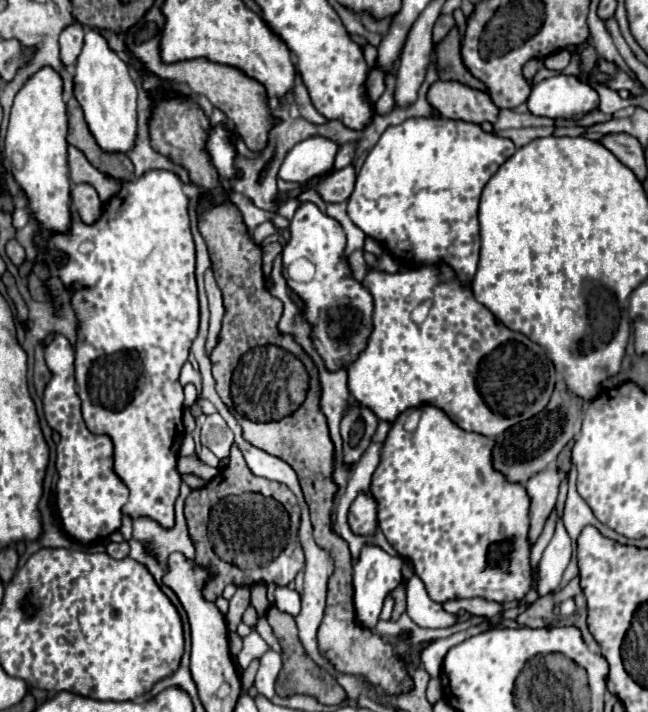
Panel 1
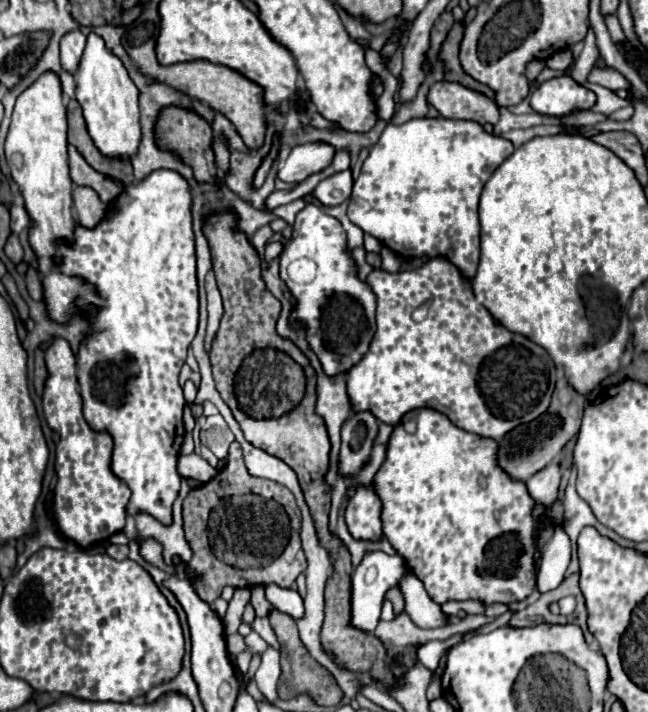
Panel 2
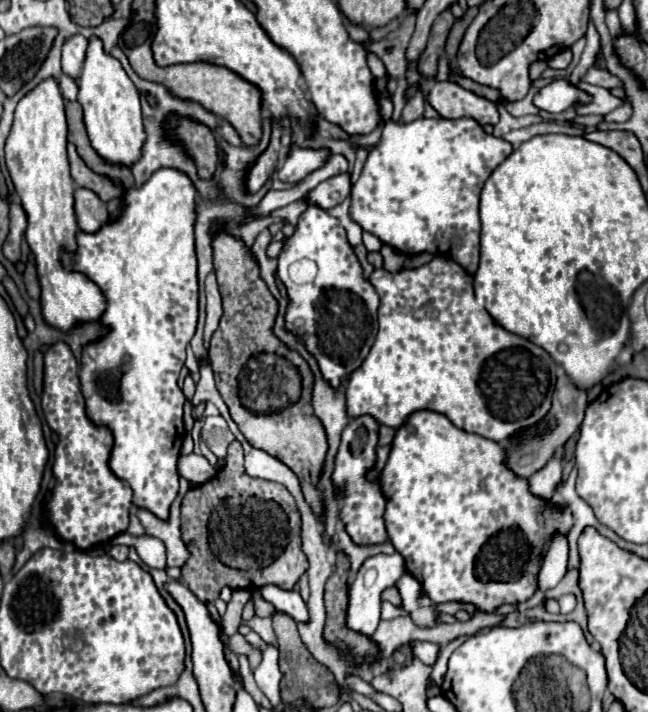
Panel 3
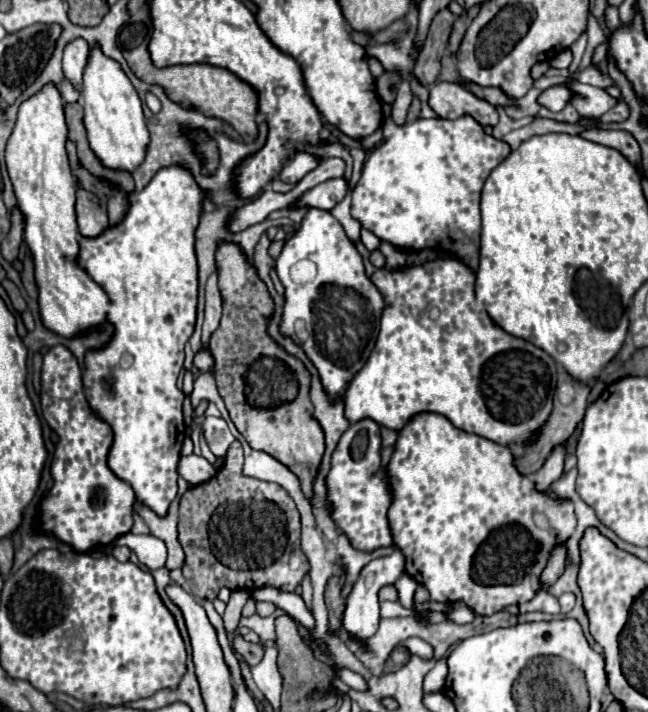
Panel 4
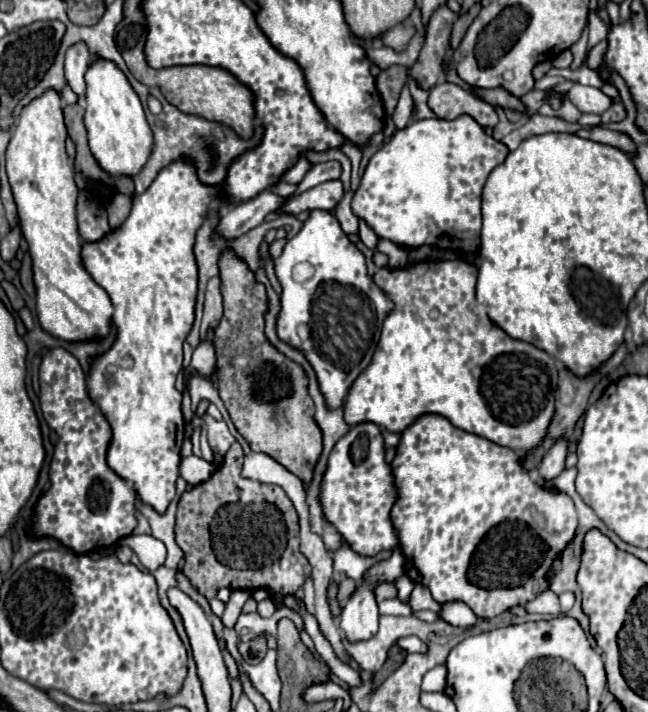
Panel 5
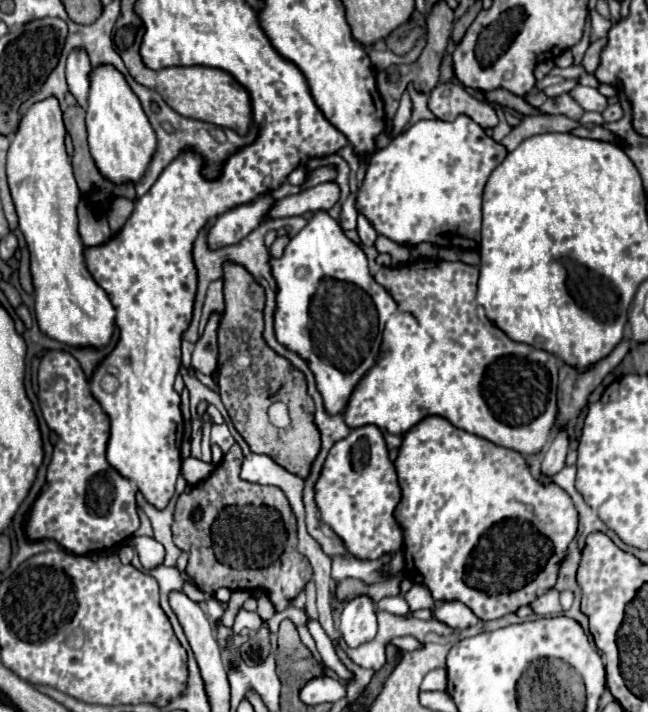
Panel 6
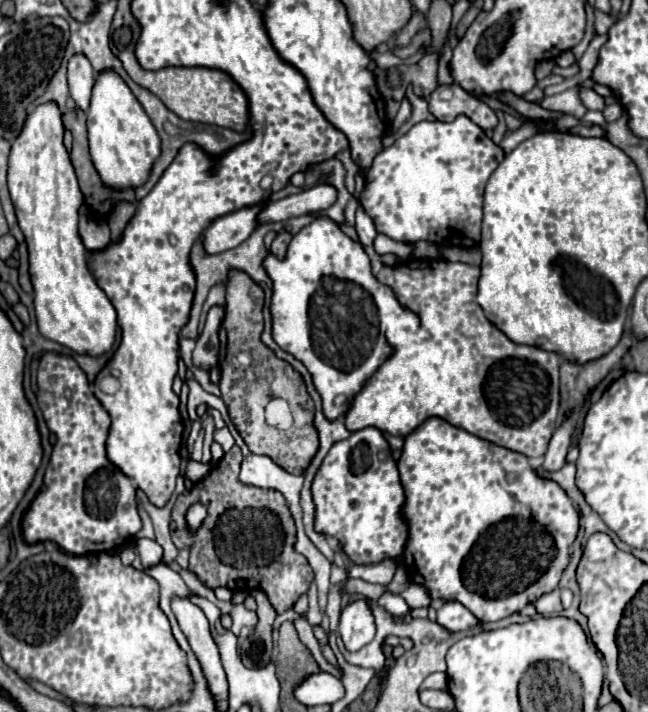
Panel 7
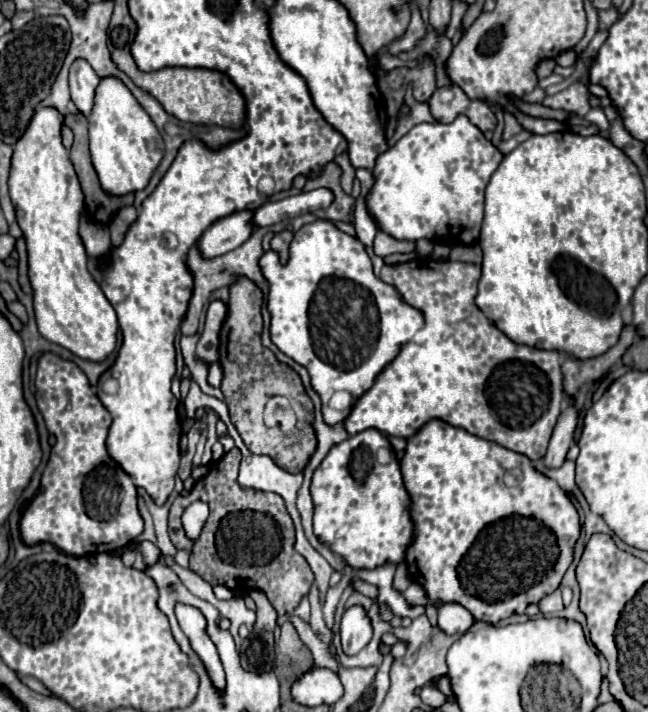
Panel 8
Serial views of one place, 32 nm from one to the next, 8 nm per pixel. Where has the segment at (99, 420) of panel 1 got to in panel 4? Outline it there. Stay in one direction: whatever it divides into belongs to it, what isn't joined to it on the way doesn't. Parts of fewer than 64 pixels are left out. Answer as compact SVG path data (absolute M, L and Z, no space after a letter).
M174 164L156 172L142 192L132 192L128 198L130 210L118 226L98 238L80 240L80 266L108 294L108 320L116 328L104 352L86 354L84 390L90 406L114 432L108 466L132 484L140 504L166 516L178 490L178 460L186 430L182 424L184 392L176 388L176 378L184 364L184 344L196 322L194 232L206 190L198 186L188 168Z

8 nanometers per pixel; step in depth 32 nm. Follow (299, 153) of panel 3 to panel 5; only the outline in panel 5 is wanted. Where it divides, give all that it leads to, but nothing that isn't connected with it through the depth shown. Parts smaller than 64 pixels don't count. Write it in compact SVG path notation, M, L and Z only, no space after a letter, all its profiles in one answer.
M300 158L300 160L282 176L282 180L284 180L284 182L290 182L290 184L300 184L300 180L304 178L304 174L306 174L310 168L312 168L312 164L310 164L306 158Z

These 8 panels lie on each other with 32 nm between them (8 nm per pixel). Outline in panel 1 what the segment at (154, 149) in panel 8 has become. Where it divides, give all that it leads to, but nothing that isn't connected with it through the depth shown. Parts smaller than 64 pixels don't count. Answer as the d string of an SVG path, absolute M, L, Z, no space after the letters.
M92 28L86 32L84 48L74 68L74 96L84 110L84 118L96 144L104 152L134 150L138 138L138 90L128 74L128 66L118 58L116 52L108 48L106 38Z

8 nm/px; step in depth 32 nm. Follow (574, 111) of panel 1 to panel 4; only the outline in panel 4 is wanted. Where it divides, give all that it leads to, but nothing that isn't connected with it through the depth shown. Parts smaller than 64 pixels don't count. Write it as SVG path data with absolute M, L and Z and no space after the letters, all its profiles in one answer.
M552 86L552 88L548 88L548 90L544 90L540 94L538 102L542 106L550 108L552 112L558 112L558 110L562 110L570 102L570 96L572 96L572 92L568 88L564 88L564 86Z

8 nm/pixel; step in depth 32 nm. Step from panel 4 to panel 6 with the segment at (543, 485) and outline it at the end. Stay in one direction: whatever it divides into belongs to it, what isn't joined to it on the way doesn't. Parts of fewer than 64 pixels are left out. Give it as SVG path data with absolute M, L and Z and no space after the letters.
M564 428L564 432L556 432L556 434L554 434L548 450L544 452L542 472L548 474L548 476L560 472L560 470L564 468L566 452L568 452L568 428Z

